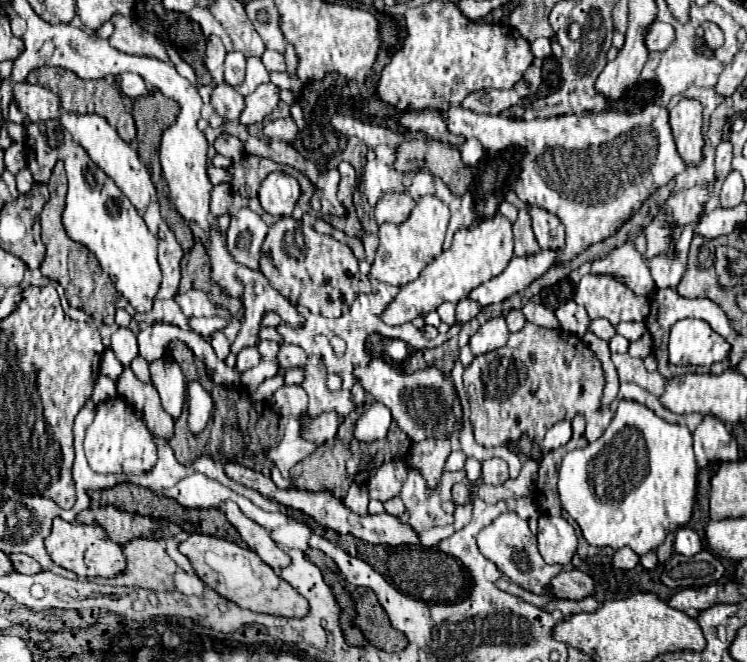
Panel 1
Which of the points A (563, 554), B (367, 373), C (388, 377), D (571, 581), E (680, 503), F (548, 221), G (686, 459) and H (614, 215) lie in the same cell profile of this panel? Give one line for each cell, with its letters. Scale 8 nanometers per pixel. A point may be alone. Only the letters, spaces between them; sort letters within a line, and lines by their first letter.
A
B C
D
E G
F
H

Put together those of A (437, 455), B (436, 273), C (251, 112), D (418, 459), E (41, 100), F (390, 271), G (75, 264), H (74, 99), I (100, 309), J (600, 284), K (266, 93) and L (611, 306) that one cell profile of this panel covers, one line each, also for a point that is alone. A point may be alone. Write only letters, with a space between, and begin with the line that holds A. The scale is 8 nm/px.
A D
B
C K
E
F
G I
H
J L

